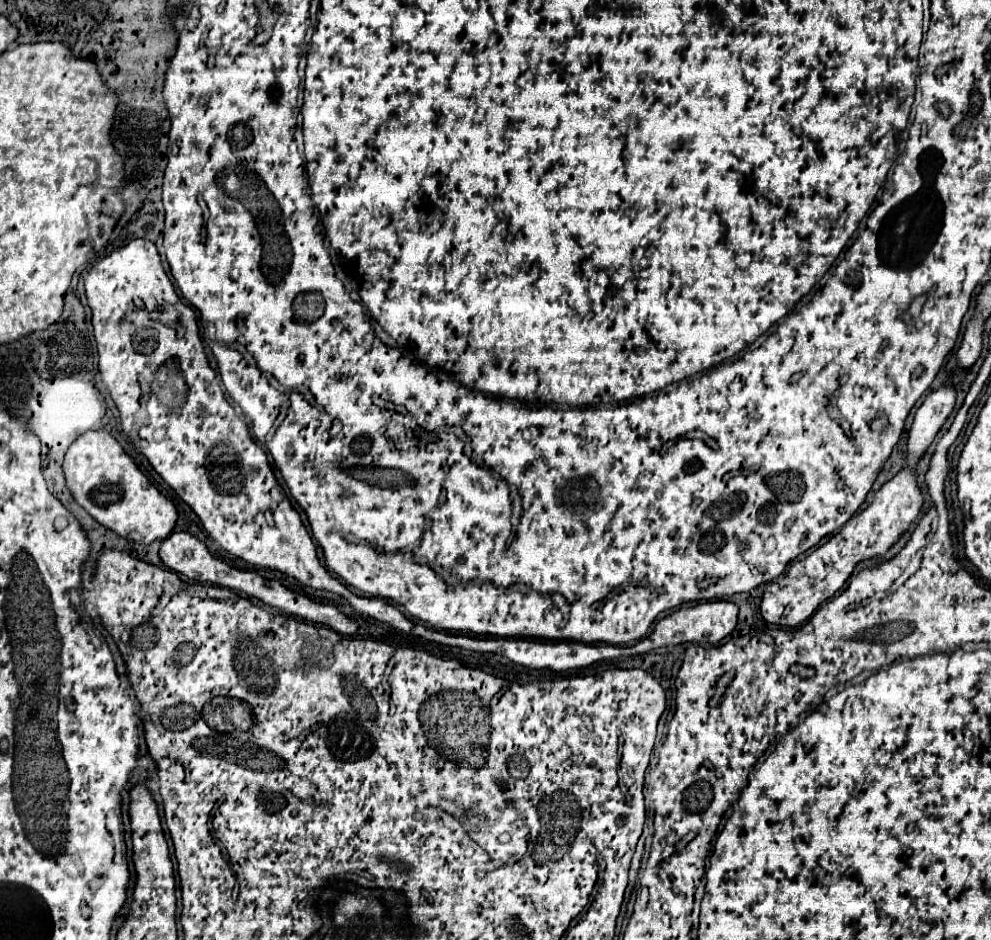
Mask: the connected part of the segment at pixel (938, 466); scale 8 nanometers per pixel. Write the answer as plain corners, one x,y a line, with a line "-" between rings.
963,406
959,410
959,414
953,420
953,426
949,428
949,432
941,438
941,442
937,444
937,450
933,454
931,460
931,468
925,476
927,486
931,488
931,498
933,498
933,512
935,516
947,516
947,508
945,508
945,496
943,496
943,486
945,486
945,478
949,474
949,462
947,462
947,450
953,444
953,440
959,436
963,424
965,424
965,412
967,408

